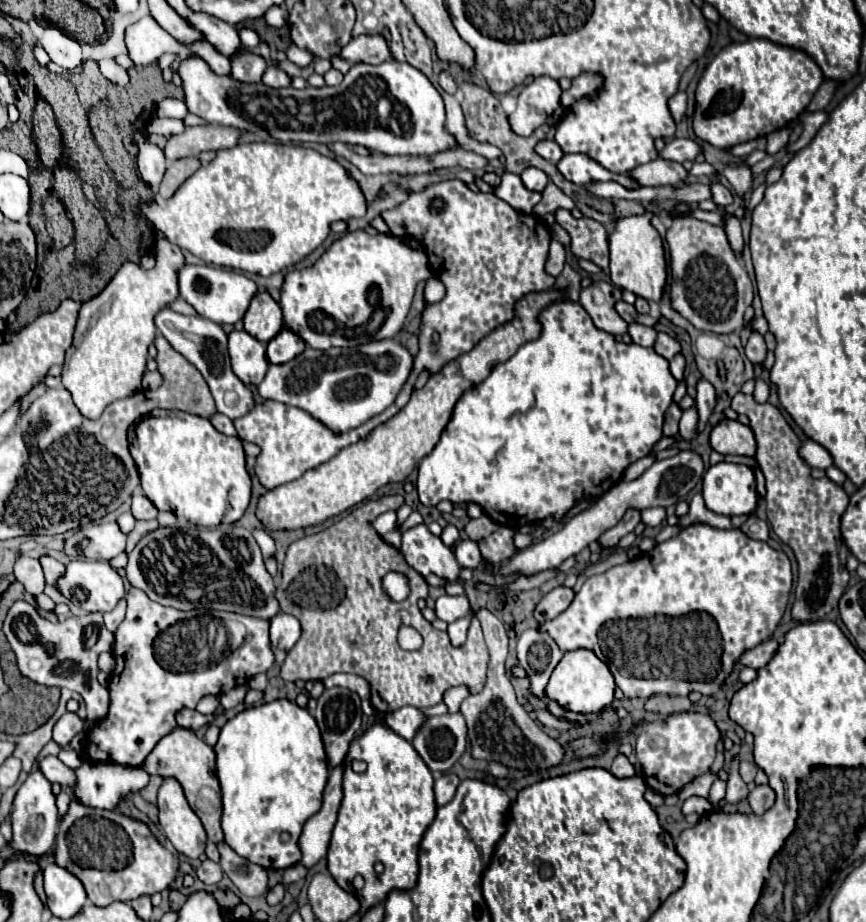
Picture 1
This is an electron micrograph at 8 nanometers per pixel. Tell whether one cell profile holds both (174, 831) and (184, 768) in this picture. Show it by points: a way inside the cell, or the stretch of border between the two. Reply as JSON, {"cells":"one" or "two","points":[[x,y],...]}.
{"cells":"two","points":[[163,778],[174,777],[179,781],[191,809],[201,819],[208,840]]}

